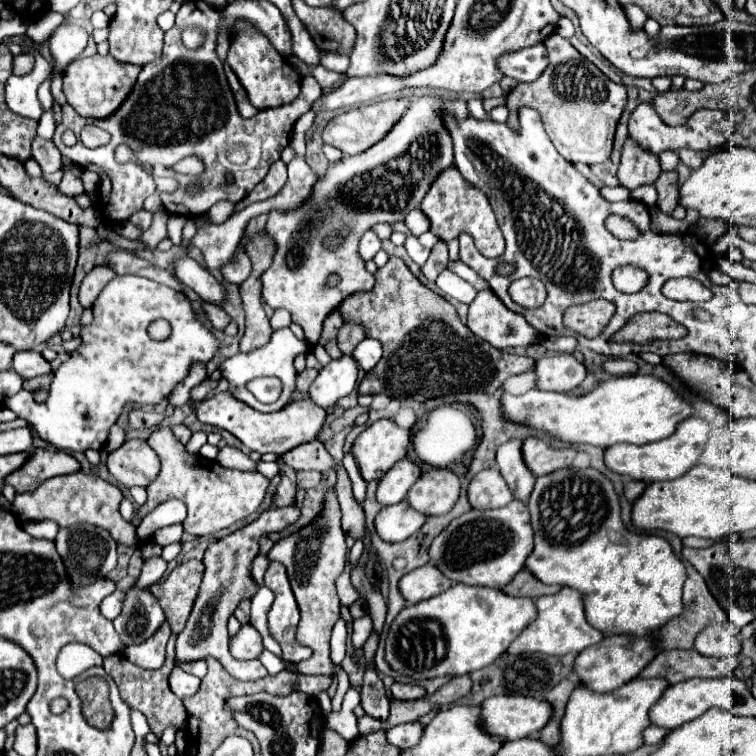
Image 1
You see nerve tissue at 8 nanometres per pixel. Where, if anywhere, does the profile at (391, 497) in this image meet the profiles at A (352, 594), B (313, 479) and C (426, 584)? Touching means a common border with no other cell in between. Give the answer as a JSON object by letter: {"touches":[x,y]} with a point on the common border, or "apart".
{"A":"apart","B":"apart","C":"apart"}

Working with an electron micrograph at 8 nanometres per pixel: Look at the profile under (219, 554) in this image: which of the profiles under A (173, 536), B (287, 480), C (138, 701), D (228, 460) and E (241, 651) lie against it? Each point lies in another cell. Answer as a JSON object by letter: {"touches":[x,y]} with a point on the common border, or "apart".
{"A":"apart","B":{"touches":[283,506]},"C":{"touches":[174,648]},"D":"apart","E":{"touches":[236,657]}}

